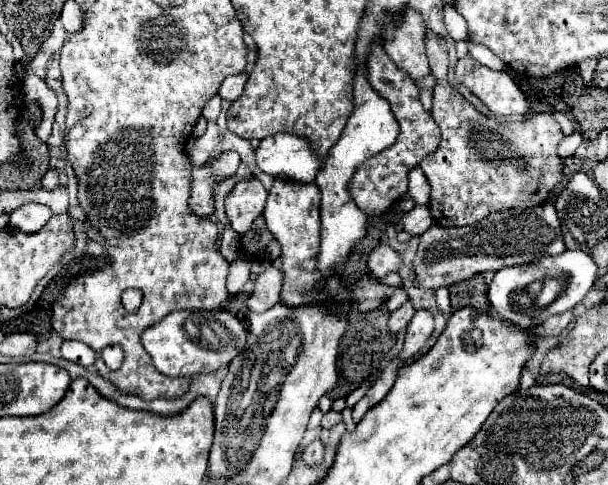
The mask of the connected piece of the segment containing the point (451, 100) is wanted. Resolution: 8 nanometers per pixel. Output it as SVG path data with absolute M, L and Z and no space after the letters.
M426 31L426 55L430 61L432 75L438 81L438 89L434 91L434 105L432 105L432 117L440 125L442 139L434 155L426 157L420 163L420 169L424 171L432 195L430 195L430 213L434 217L434 223L440 227L466 227L474 225L480 219L486 219L494 211L504 209L526 209L534 207L546 201L550 189L562 179L562 161L556 153L556 145L562 139L562 129L558 121L550 113L536 113L528 121L516 121L516 123L498 123L480 111L474 109L456 89L448 87L448 51L446 41L442 35L436 35L434 31Z

